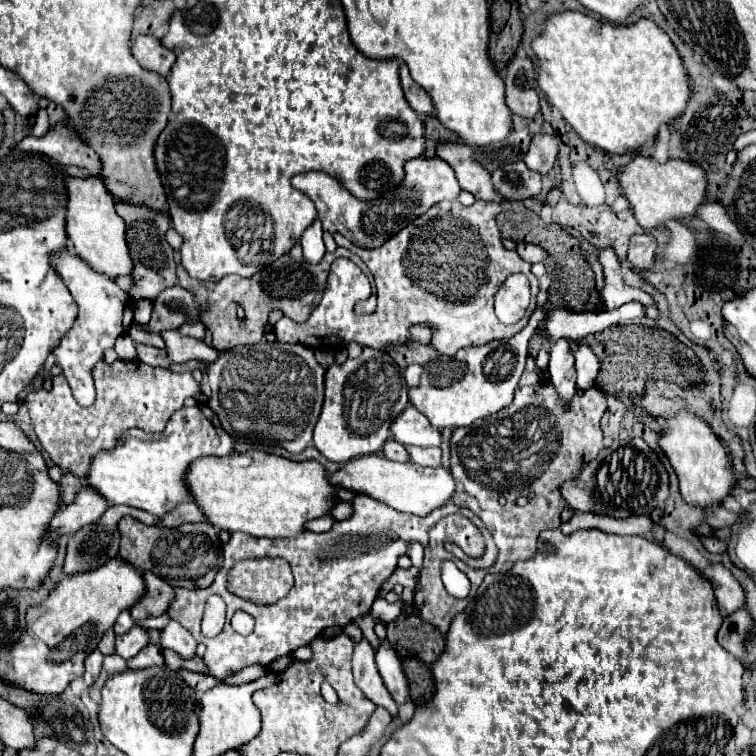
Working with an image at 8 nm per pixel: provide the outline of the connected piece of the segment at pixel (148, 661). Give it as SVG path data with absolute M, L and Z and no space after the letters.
M147 645L143 651L139 651L133 659L127 661L129 669L147 669L147 667L165 667L165 657L157 645Z

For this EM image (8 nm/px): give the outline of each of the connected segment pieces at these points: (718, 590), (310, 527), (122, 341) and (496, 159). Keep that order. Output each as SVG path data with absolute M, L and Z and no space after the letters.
M711 565L709 569L703 569L701 575L711 581L715 589L715 599L723 607L725 615L731 615L737 609L745 607L745 591L729 569L725 569L723 565Z
M324 516L319 519L314 519L305 524L307 531L322 533L328 531L336 520L330 516Z
M127 333L117 337L113 349L117 351L119 359L123 359L123 361L133 361L135 359L135 341Z
M537 113L537 119L525 119L525 117L517 117L513 115L513 125L515 131L501 143L495 143L493 147L485 147L485 149L477 149L477 161L487 169L493 171L501 165L507 163L515 163L519 159L525 157L529 141L535 133L543 131L543 113Z

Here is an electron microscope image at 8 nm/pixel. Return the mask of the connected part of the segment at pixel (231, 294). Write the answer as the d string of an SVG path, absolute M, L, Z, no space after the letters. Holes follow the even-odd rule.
M295 245L289 253L285 253L281 259L265 267L253 277L237 277L237 275L227 275L225 279L213 283L213 281L197 281L187 275L187 271L179 265L177 267L177 277L179 285L189 289L195 295L195 301L201 305L201 321L205 327L213 333L213 347L215 349L231 349L235 345L251 345L261 339L261 327L267 323L267 315L273 309L281 309L285 317L291 317L293 321L305 321L311 311L319 305L329 267L335 261L335 253L325 253L323 261L319 265L305 265L301 247ZM241 303L245 307L245 317L239 319L235 315L235 305Z

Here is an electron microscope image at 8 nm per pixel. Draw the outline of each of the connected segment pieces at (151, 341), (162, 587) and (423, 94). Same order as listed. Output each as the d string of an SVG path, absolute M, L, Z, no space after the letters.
M131 327L129 335L131 335L131 337L135 337L135 341L137 341L137 343L145 343L145 345L153 345L153 347L165 349L165 341L163 341L163 337L161 337L161 335L157 335L157 333L149 333L149 331L139 331L139 329Z
M143 571L145 575L145 587L147 587L147 595L133 607L131 617L135 621L145 621L149 617L157 617L161 613L165 613L169 609L169 603L173 603L173 587L167 585L163 579L159 579L157 575Z
M401 63L401 85L403 85L403 91L405 91L407 103L417 111L417 115L429 115L429 113L435 111L433 101L429 99L427 91L423 87L417 87L417 83L413 83L405 63Z

